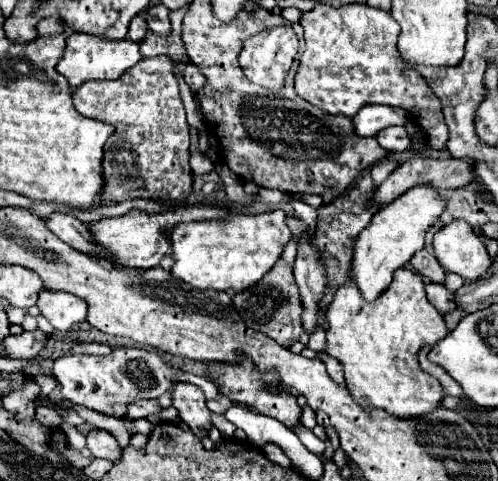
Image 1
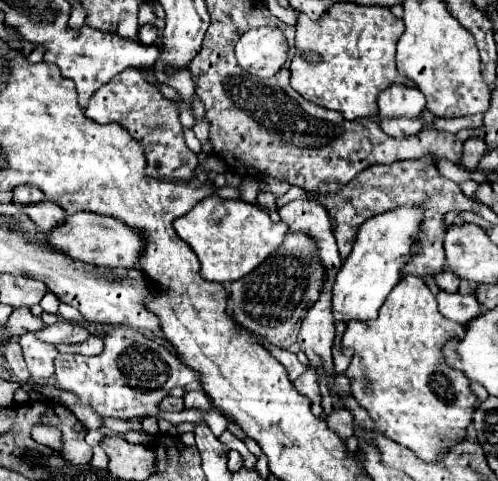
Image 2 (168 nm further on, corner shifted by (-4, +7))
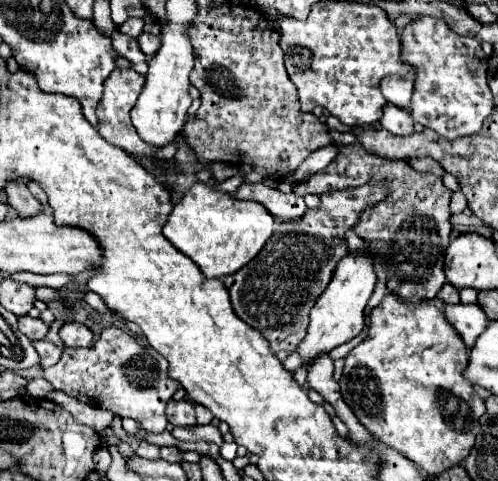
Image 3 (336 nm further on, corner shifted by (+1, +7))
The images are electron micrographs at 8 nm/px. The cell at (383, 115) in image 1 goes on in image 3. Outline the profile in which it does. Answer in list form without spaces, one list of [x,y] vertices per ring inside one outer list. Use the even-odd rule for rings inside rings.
[[[412,71],[404,77],[400,77],[400,75],[384,77],[380,81],[380,91],[382,91],[382,95],[386,97],[388,103],[394,103],[398,107],[408,109],[410,107],[410,97],[412,97],[412,91],[414,91]]]

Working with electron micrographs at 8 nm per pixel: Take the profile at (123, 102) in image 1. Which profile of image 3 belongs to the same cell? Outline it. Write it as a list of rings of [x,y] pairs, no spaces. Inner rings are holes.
[[[114,69],[112,77],[108,77],[108,81],[104,81],[104,95],[100,99],[100,105],[96,109],[98,115],[98,133],[102,133],[102,137],[116,145],[116,147],[124,147],[128,153],[132,155],[142,155],[142,157],[156,157],[160,161],[170,161],[176,155],[176,143],[168,143],[164,147],[156,147],[150,143],[144,143],[140,139],[140,135],[136,133],[136,129],[132,127],[130,121],[130,109],[136,105],[136,99],[140,95],[144,87],[144,77],[132,69]]]

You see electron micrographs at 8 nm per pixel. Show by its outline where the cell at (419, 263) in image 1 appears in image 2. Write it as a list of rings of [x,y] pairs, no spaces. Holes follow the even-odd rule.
[[[447,269],[441,271],[439,275],[435,275],[435,283],[439,285],[439,289],[443,289],[447,293],[457,293],[457,289],[459,289],[459,277],[449,273]]]

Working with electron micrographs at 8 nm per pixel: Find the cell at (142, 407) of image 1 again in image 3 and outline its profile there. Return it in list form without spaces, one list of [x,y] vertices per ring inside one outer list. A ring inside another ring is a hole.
[[[170,401],[166,407],[166,417],[172,425],[194,425],[194,403],[192,401]]]

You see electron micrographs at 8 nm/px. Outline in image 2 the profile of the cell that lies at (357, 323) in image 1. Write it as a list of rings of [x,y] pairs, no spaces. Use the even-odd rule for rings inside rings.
[[[413,275],[403,277],[393,287],[393,293],[389,293],[381,305],[377,319],[363,323],[349,321],[343,333],[343,347],[355,351],[349,369],[345,371],[351,381],[351,395],[367,409],[385,437],[411,449],[423,461],[441,461],[457,441],[463,441],[467,437],[467,427],[473,421],[473,409],[479,405],[477,395],[469,387],[471,381],[463,373],[451,369],[443,355],[445,343],[451,339],[461,341],[461,337],[465,337],[465,327],[445,319],[425,281]]]

